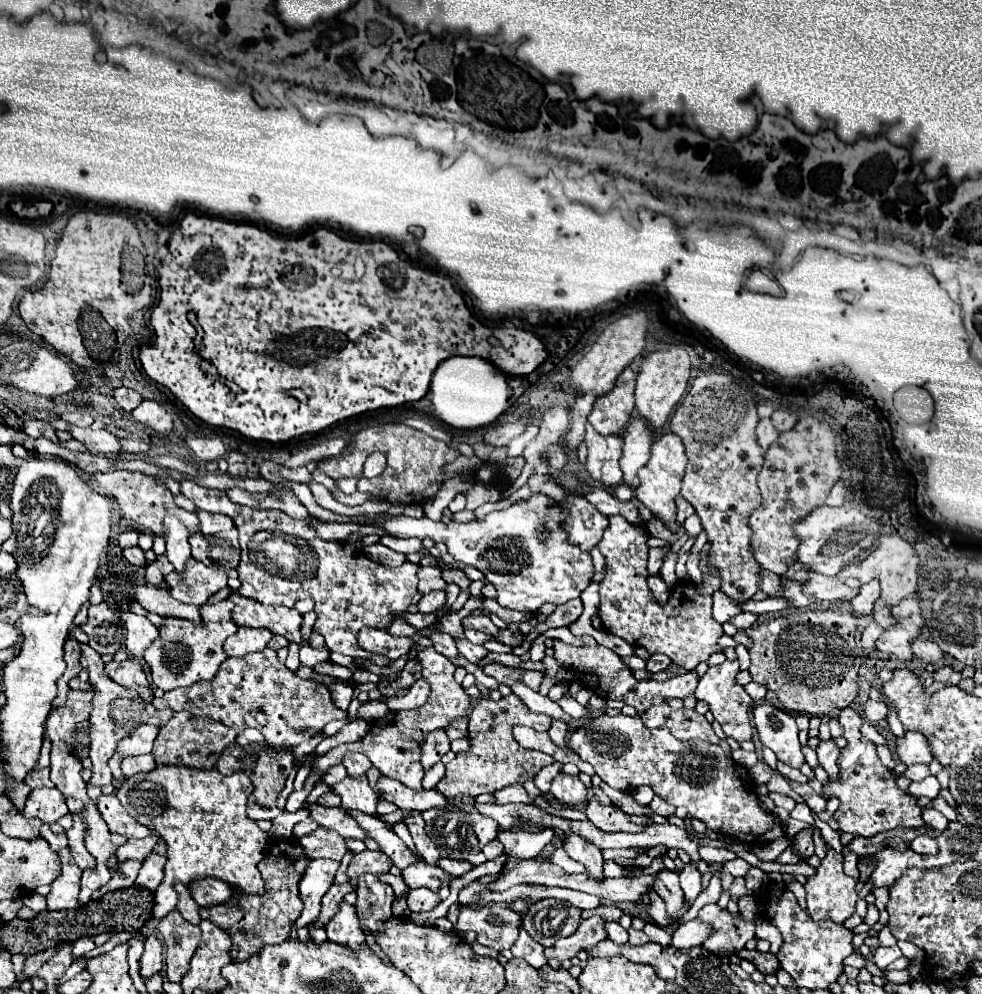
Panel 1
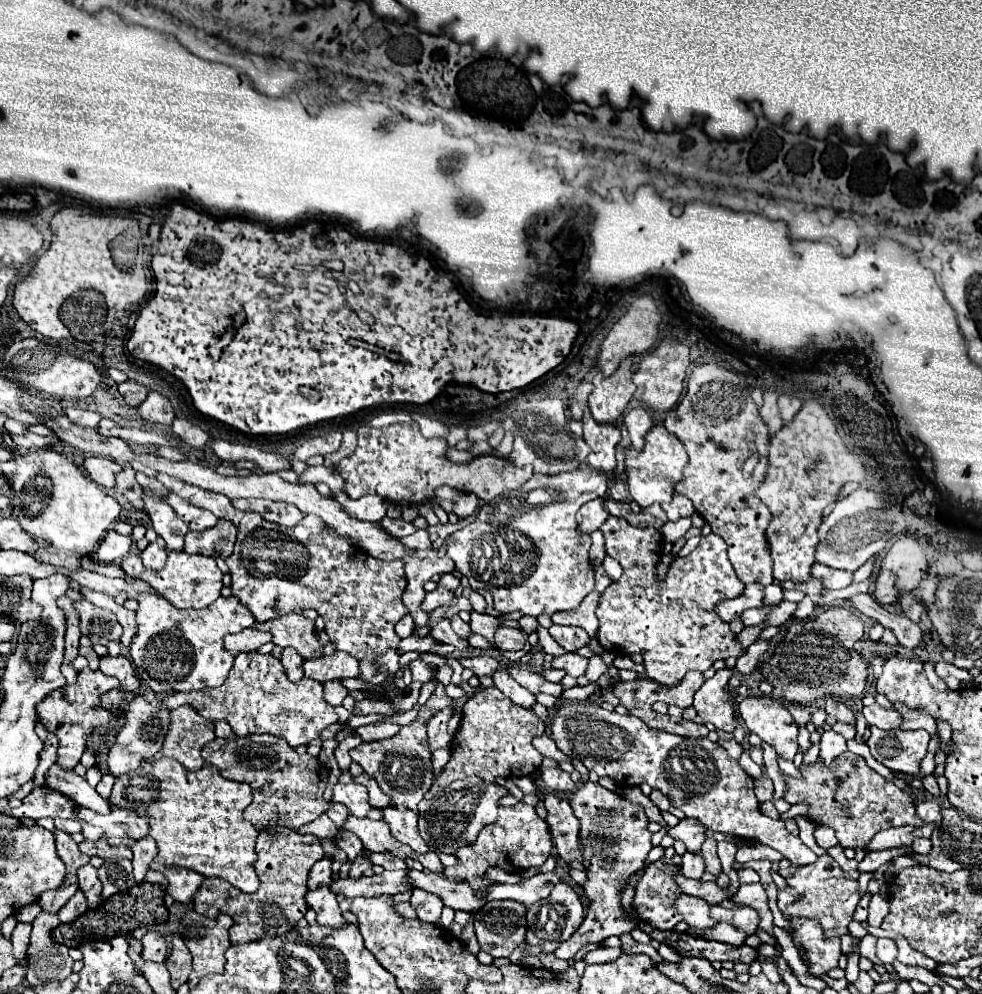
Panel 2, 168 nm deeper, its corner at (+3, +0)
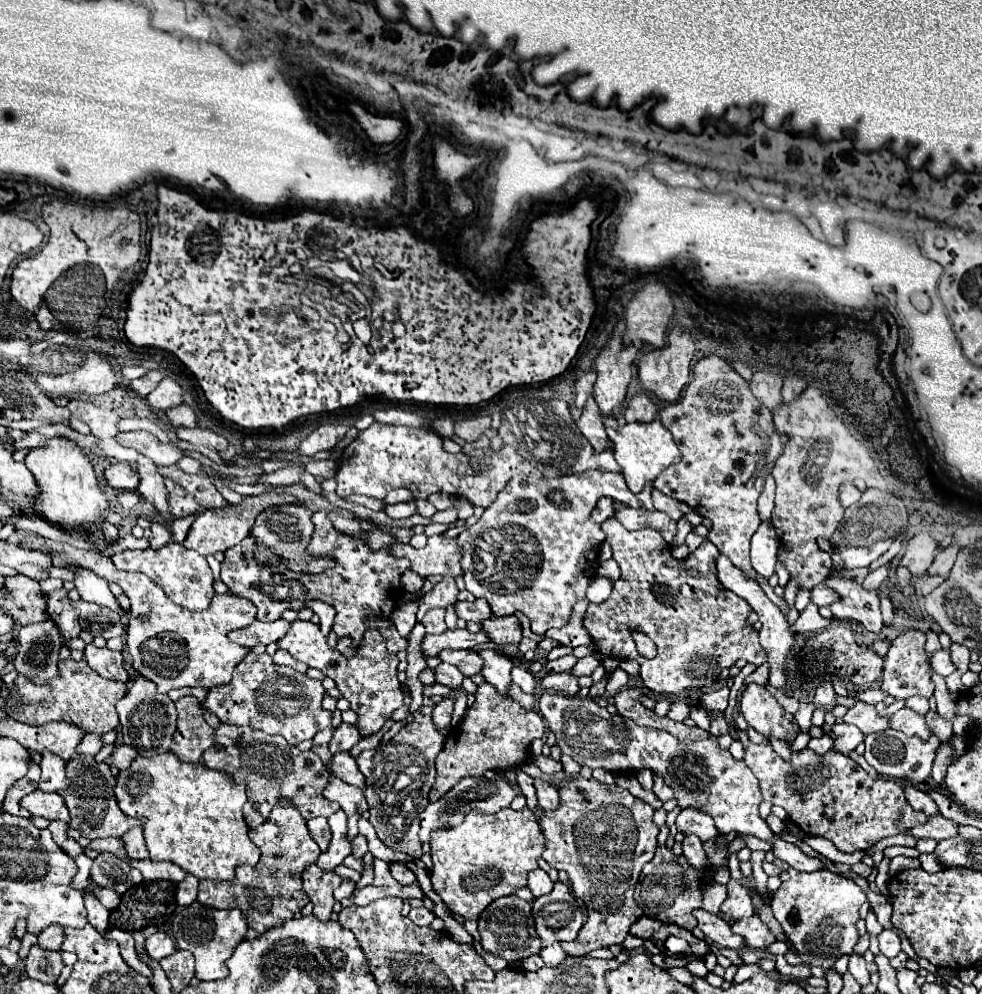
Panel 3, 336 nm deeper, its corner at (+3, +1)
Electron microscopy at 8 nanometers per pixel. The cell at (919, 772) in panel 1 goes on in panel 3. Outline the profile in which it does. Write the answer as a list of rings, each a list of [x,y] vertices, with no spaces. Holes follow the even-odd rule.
[[[929,711],[927,715],[925,715],[925,719],[927,719],[927,725],[931,727],[931,731],[941,739],[941,743],[943,741],[947,741],[951,735],[953,735],[953,729],[951,729],[951,721],[947,721],[947,719],[943,719],[939,713],[935,713],[935,711]]]

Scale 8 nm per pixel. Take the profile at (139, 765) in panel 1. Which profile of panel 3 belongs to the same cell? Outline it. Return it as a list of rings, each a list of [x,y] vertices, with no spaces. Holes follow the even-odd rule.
[[[117,745],[113,749],[113,753],[107,757],[107,765],[115,765],[117,769],[127,769],[127,765],[131,765],[131,761],[135,759],[135,749],[127,747],[127,745]]]

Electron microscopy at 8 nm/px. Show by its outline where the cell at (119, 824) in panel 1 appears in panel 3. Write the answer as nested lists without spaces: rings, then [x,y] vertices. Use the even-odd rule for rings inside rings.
[[[41,751],[41,781],[39,789],[43,791],[59,791],[67,789],[67,775],[65,775],[65,761],[51,751]]]

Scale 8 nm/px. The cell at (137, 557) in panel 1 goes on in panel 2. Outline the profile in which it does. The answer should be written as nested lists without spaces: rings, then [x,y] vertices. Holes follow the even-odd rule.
[[[111,530],[97,548],[97,558],[101,562],[115,562],[119,558],[125,558],[131,552],[131,548],[133,540],[129,536],[121,536],[115,530]]]

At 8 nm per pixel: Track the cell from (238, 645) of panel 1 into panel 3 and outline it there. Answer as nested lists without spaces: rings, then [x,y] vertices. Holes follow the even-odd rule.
[[[277,619],[277,621],[271,621],[271,623],[253,621],[251,625],[247,625],[243,629],[231,631],[229,639],[239,643],[239,645],[243,645],[243,647],[253,647],[257,643],[269,645],[273,641],[279,641],[289,631],[289,625],[291,623],[285,621],[285,619]]]

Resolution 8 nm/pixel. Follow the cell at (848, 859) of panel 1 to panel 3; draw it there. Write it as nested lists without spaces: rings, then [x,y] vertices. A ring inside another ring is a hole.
[[[899,834],[882,839],[873,845],[873,847],[870,847],[866,853],[871,856],[875,851],[884,851],[887,847],[895,845],[913,848],[916,846],[916,843],[917,840],[913,836]]]

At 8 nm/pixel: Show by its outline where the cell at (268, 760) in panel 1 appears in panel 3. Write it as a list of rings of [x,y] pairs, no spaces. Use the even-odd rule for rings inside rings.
[[[221,723],[215,729],[215,741],[211,749],[203,753],[203,763],[217,771],[229,771],[235,781],[247,785],[249,801],[243,805],[243,817],[249,827],[259,827],[265,823],[269,811],[275,805],[293,805],[301,811],[303,819],[331,817],[335,811],[339,811],[339,805],[321,797],[321,791],[329,781],[329,773],[319,755],[313,751],[299,751],[281,735],[267,735],[259,729]]]

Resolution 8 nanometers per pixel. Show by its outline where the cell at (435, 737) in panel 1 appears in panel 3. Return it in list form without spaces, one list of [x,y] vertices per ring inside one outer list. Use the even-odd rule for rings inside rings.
[[[447,697],[443,699],[439,705],[435,705],[433,709],[433,721],[437,725],[437,729],[445,735],[447,733],[447,727],[451,723],[451,713],[453,713],[453,699]]]

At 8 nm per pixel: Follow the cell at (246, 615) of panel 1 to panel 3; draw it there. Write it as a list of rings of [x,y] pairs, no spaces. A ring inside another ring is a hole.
[[[301,619],[291,623],[291,629],[279,641],[279,647],[289,651],[295,659],[307,663],[309,667],[323,671],[327,677],[331,677],[337,683],[337,689],[349,701],[349,707],[359,715],[357,729],[361,737],[375,735],[391,717],[391,713],[403,705],[403,689],[401,683],[397,681],[399,659],[397,655],[391,655],[387,651],[385,639],[377,629],[367,629],[363,641],[355,649],[355,655],[349,659],[345,659],[337,649],[331,649],[327,645],[327,639],[321,633],[319,625]]]

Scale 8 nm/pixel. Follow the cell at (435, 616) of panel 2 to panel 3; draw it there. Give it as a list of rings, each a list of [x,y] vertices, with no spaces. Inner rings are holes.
[[[475,599],[473,603],[459,601],[459,603],[455,603],[455,609],[457,609],[457,615],[459,615],[461,619],[465,619],[467,623],[469,623],[469,621],[481,623],[481,621],[493,617],[491,607],[489,607],[487,601],[483,601],[483,599]]]

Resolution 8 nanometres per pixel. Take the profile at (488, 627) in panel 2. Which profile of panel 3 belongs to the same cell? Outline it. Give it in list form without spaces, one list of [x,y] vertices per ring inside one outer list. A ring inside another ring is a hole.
[[[493,617],[491,621],[483,621],[483,631],[491,637],[493,643],[505,649],[505,653],[515,658],[518,655],[521,641],[521,623],[517,617]]]

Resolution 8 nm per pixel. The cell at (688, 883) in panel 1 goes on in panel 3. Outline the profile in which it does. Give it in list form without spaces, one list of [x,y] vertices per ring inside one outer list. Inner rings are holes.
[[[685,835],[683,839],[683,855],[687,857],[687,861],[695,867],[695,869],[707,869],[709,861],[705,857],[703,851],[703,843],[697,835]]]

